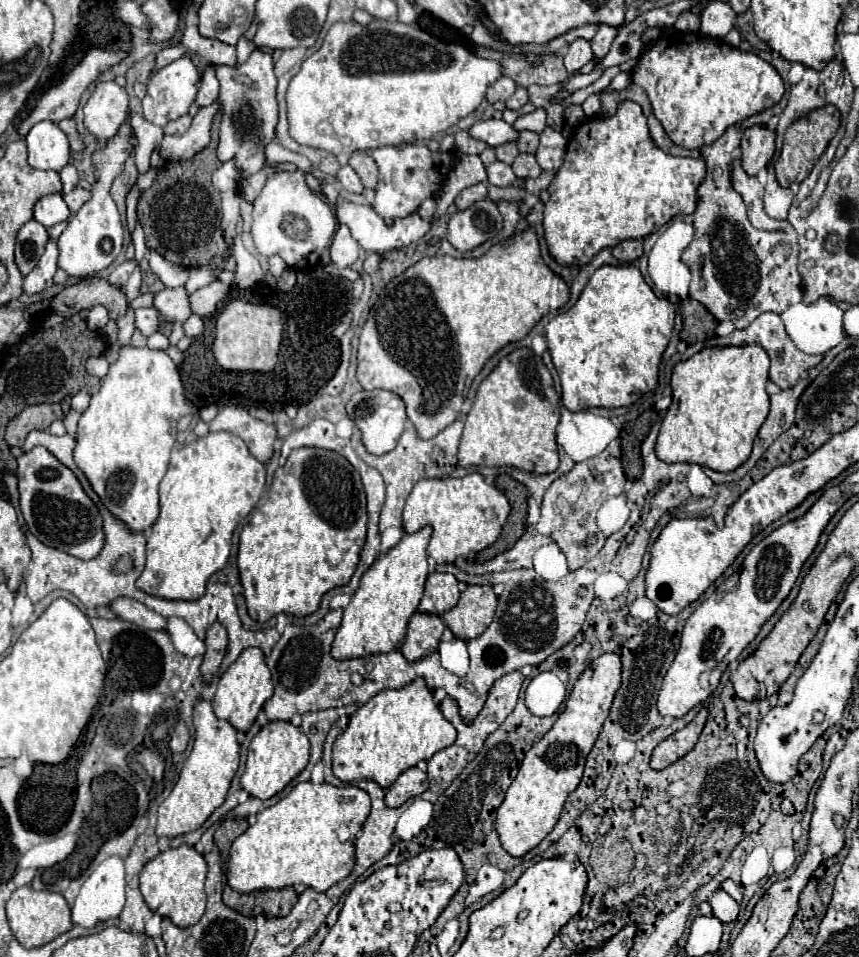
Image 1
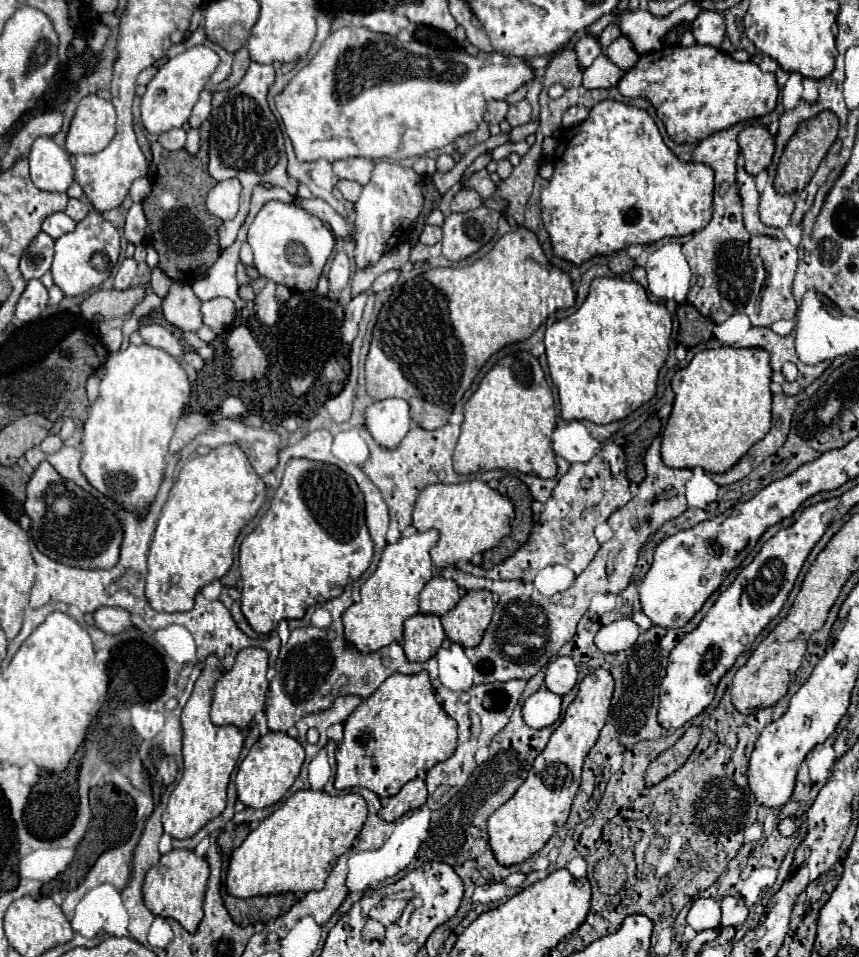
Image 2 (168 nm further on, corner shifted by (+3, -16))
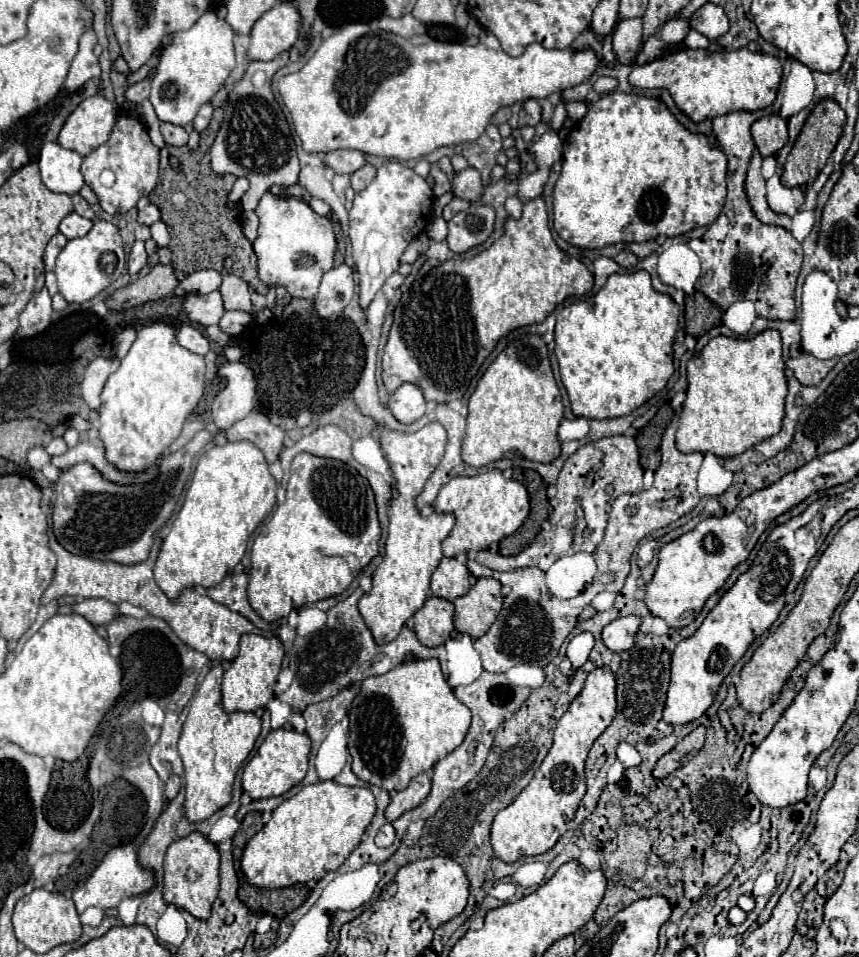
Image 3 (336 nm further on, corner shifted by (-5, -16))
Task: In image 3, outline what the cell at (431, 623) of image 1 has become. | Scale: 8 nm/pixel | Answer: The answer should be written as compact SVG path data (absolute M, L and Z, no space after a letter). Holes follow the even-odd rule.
M439 596L425 600L423 608L413 614L413 628L425 646L443 644L453 630L453 602Z

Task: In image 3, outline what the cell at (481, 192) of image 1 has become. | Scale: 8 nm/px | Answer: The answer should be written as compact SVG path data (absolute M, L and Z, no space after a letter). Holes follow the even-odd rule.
M465 168L461 172L455 172L455 176L451 178L451 188L453 194L465 200L479 200L483 194L483 184L481 184L481 176L479 172L475 172L475 168Z

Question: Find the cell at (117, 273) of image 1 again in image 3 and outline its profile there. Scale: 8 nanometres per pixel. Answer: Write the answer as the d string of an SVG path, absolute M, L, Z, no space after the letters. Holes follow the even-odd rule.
M135 240L131 254L129 254L129 274L137 274L143 266L147 264L147 252L145 252L145 242Z

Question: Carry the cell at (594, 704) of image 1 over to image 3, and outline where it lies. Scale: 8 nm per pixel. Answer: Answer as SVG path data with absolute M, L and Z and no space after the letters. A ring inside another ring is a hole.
M601 666L589 672L583 690L569 704L567 712L555 726L555 740L533 780L519 796L503 808L491 826L491 848L503 862L511 864L523 856L539 856L555 846L569 830L577 806L585 796L585 760L593 742L611 724L615 716L615 676L611 668Z

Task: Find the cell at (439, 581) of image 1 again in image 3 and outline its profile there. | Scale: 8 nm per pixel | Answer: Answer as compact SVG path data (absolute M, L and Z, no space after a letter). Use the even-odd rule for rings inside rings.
M441 558L441 564L435 568L431 576L431 592L435 596L455 600L459 596L465 596L467 590L471 588L471 574L465 566L465 562L457 558Z

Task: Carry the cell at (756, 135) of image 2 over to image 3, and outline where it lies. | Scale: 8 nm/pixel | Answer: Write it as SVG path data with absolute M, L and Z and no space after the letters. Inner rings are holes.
M769 114L753 122L751 134L761 156L771 156L777 154L787 142L787 122L779 114Z

